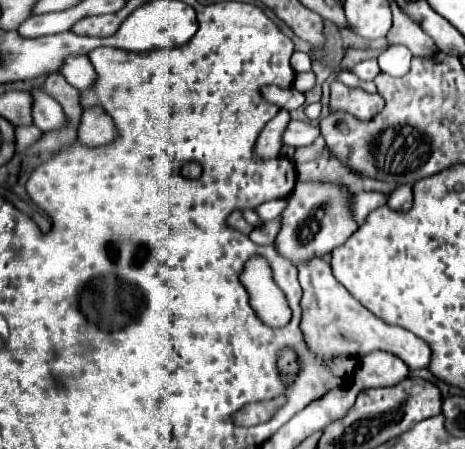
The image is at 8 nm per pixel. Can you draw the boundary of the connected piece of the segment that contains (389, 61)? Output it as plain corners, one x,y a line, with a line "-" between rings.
402,44
388,46
378,56
378,64
380,64
382,72
386,72
390,76
404,76
410,70
410,60
412,60
412,52

